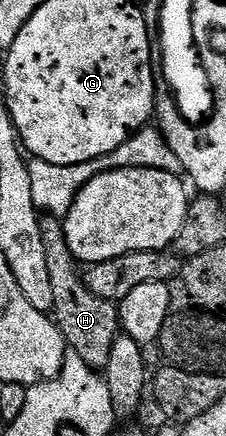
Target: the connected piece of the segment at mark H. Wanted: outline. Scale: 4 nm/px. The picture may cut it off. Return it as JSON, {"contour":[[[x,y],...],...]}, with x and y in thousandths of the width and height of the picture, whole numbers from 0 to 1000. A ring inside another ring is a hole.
{"contour":[[[181,495],[177,539],[204,567],[204,612],[221,622],[221,658],[239,658],[239,704],[226,725],[274,759],[305,803],[341,810],[420,849],[456,851],[487,833],[487,800],[535,761],[531,713],[491,690],[460,690],[381,658],[345,601],[301,571],[283,521],[261,498]]]}

